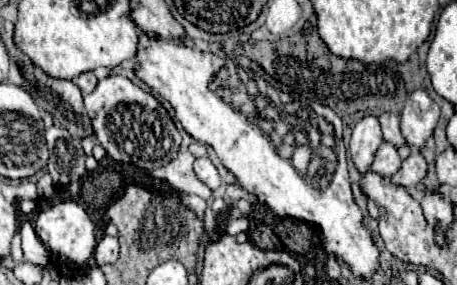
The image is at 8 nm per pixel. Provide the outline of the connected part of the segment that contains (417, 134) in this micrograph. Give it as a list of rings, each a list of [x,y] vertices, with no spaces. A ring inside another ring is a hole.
[[[413,92],[405,102],[401,114],[401,132],[411,148],[423,148],[427,138],[431,138],[437,120],[439,120],[439,106],[429,98],[427,92]]]

